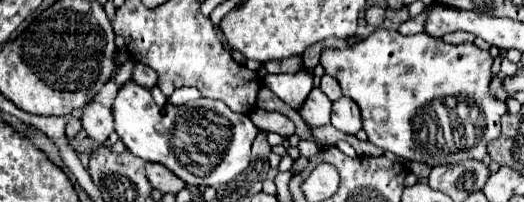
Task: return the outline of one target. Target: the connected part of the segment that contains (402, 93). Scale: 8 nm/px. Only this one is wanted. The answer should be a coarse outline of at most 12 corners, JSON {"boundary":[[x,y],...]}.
{"boundary":[[376,29],[322,49],[372,145],[454,163],[424,111],[448,95],[486,117],[464,159],[482,161],[508,107],[492,55],[428,33]]}

